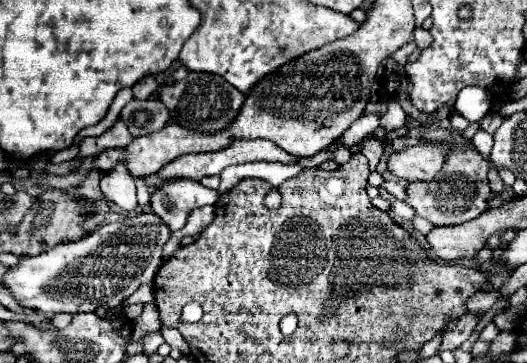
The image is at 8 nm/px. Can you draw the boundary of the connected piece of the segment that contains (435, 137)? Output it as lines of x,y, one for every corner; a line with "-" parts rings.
440,127
426,129
422,137
428,143
436,143
436,141
446,143
450,149
448,149
444,167
440,169
440,175
436,175
436,179
432,179
432,183
416,181
406,187
406,203
416,211
416,215
428,219
432,225
438,225
438,227
466,223
466,221
482,215
486,211
488,197
492,195
490,183
488,183
490,161
484,159
466,137
454,135
452,131
446,131

